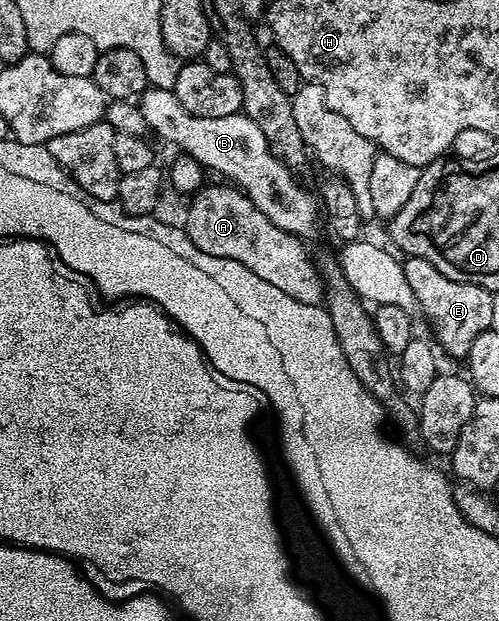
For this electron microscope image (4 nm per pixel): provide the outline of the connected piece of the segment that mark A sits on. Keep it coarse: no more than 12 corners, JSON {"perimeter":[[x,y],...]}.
{"perimeter":[[209,183],[184,233],[290,298],[320,304],[309,245],[241,189]]}

